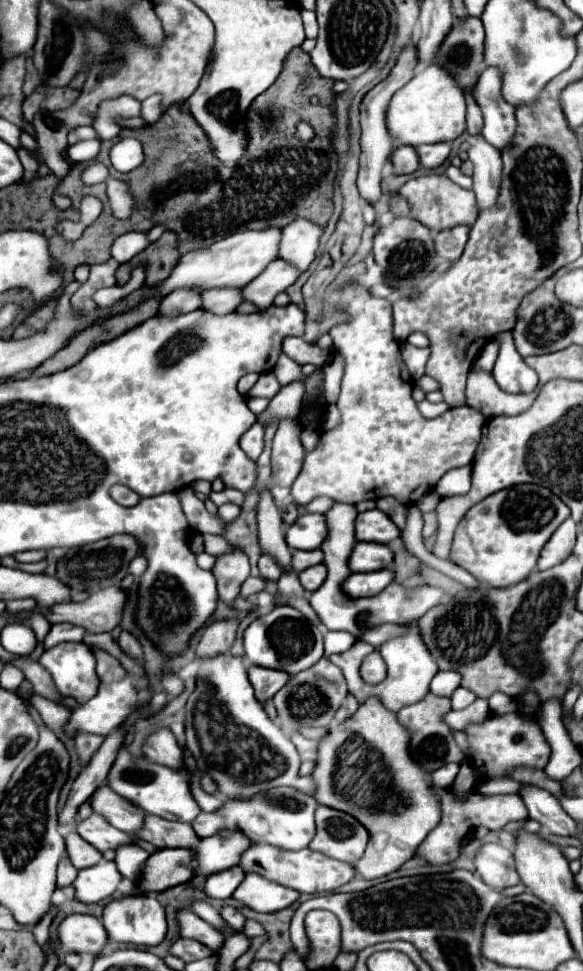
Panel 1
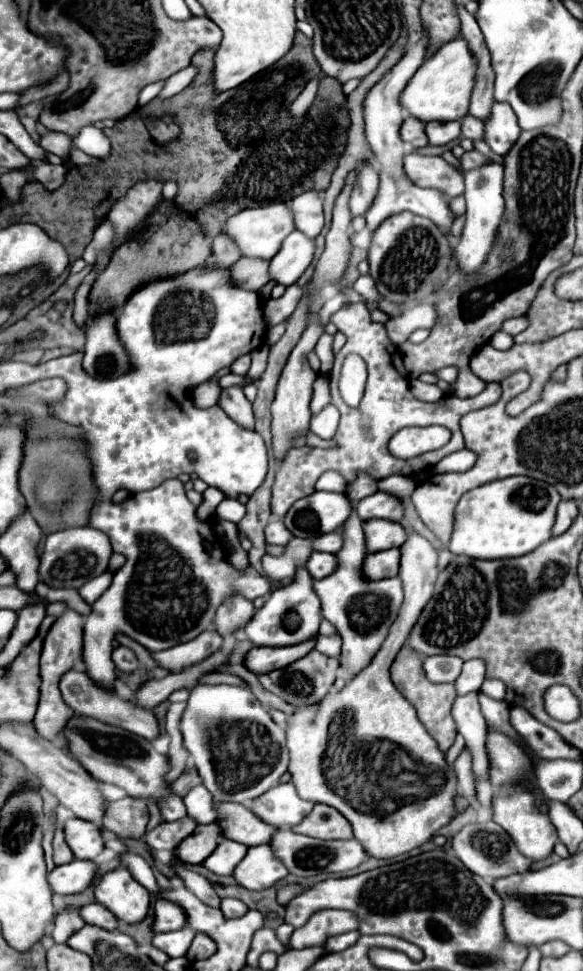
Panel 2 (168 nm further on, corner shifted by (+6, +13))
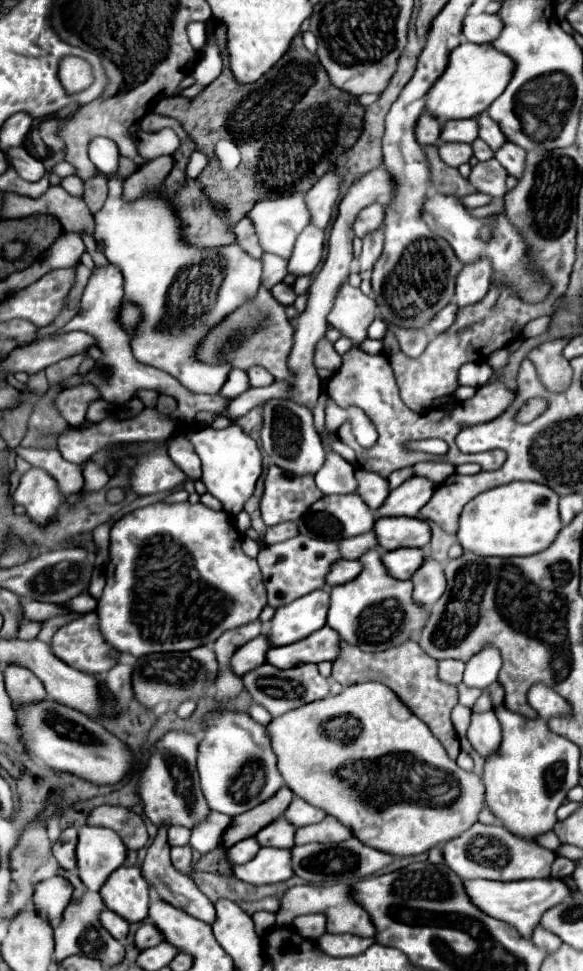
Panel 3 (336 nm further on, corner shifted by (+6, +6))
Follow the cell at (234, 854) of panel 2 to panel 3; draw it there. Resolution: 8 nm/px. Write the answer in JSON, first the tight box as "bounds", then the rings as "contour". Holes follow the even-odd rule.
{"bounds":[227,838,261,866],"contour":[[[253,838],[241,840],[241,842],[237,842],[233,848],[227,850],[227,862],[229,862],[231,866],[245,864],[245,862],[249,862],[251,858],[255,858],[255,854],[259,852],[259,848],[261,848],[261,846],[259,846],[257,840],[253,840]]]}

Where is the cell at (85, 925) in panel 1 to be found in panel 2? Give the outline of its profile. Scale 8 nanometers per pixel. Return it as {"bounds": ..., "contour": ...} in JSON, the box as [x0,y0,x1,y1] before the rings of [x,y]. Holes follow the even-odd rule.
{"bounds":[79,903,119,931],"contour":[[[101,903],[85,905],[85,907],[79,909],[79,913],[81,913],[81,917],[85,919],[85,923],[89,923],[89,925],[99,925],[99,927],[103,927],[103,929],[107,929],[107,931],[113,931],[113,929],[117,929],[117,925],[119,925],[117,917],[113,917],[113,913],[109,913],[109,909],[105,909]]]}

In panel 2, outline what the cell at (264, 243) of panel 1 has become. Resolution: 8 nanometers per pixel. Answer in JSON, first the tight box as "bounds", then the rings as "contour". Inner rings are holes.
{"bounds":[223,203,295,259],"contour":[[[273,203],[265,207],[255,207],[255,209],[243,209],[241,213],[233,215],[223,227],[223,231],[233,237],[233,241],[239,245],[245,257],[261,257],[261,259],[271,259],[273,255],[277,255],[281,241],[293,229],[295,229],[293,213],[287,203]]]}

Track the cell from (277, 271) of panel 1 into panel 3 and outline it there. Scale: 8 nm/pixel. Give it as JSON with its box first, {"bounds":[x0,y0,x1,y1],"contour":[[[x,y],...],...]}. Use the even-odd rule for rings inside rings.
{"bounds":[287,226,325,278],"contour":[[[307,226],[295,242],[293,254],[287,262],[287,272],[295,278],[309,276],[317,268],[317,264],[321,262],[323,242],[325,242],[323,230],[319,230],[315,226]]]}

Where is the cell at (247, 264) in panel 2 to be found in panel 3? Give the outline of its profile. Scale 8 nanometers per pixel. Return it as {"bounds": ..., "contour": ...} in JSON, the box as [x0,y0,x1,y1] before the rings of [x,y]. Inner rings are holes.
{"bounds":[261,254,287,290],"contour":[[[263,254],[261,256],[261,262],[263,262],[263,274],[261,274],[261,284],[271,290],[275,284],[279,284],[283,278],[285,278],[285,264],[287,260],[279,258],[279,256],[273,256],[273,254]]]}

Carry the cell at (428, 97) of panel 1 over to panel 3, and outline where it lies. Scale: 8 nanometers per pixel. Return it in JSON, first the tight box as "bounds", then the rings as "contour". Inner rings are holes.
{"bounds":[425,42,513,120],"contour":[[[465,42],[457,46],[451,56],[445,72],[431,86],[425,96],[425,110],[437,120],[461,120],[473,118],[489,108],[489,104],[505,90],[513,74],[513,60],[505,54],[493,50],[489,44]]]}

